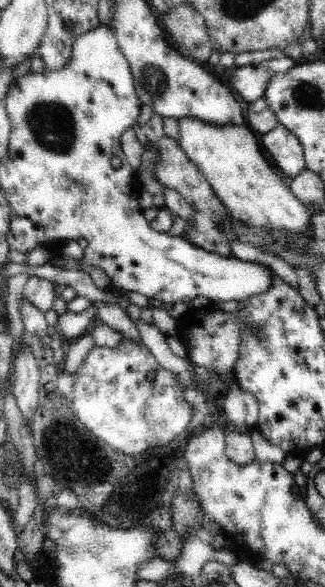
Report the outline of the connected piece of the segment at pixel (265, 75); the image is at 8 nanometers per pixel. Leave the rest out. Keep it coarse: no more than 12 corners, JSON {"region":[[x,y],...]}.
{"region":[[289,57],[235,67],[231,88],[243,100],[263,97],[269,80],[297,64]]}

